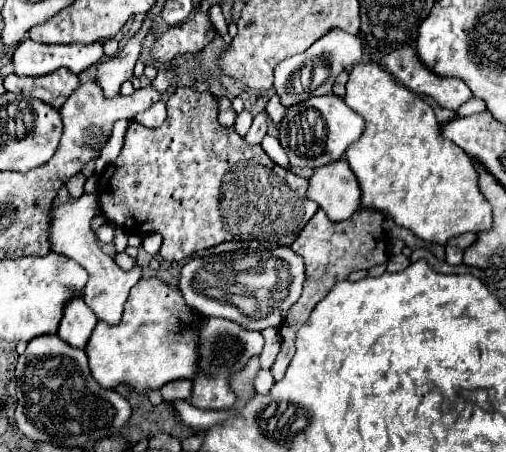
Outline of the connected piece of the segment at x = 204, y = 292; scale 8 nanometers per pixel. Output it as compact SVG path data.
M289 247L239 249L187 261L179 275L179 291L185 303L205 317L225 317L263 331L283 323L285 313L301 295L303 281L303 259Z

